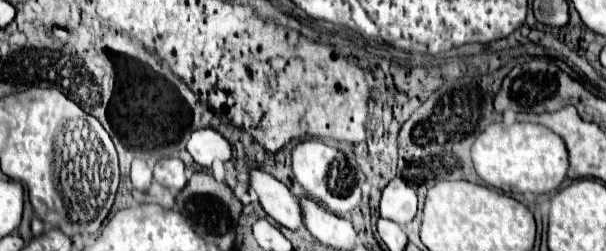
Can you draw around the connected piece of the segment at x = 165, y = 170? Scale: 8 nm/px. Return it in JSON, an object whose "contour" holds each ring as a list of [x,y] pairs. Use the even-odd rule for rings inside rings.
{"contour":[[[160,159],[154,165],[154,179],[172,191],[180,191],[188,183],[186,167],[180,159]]]}

